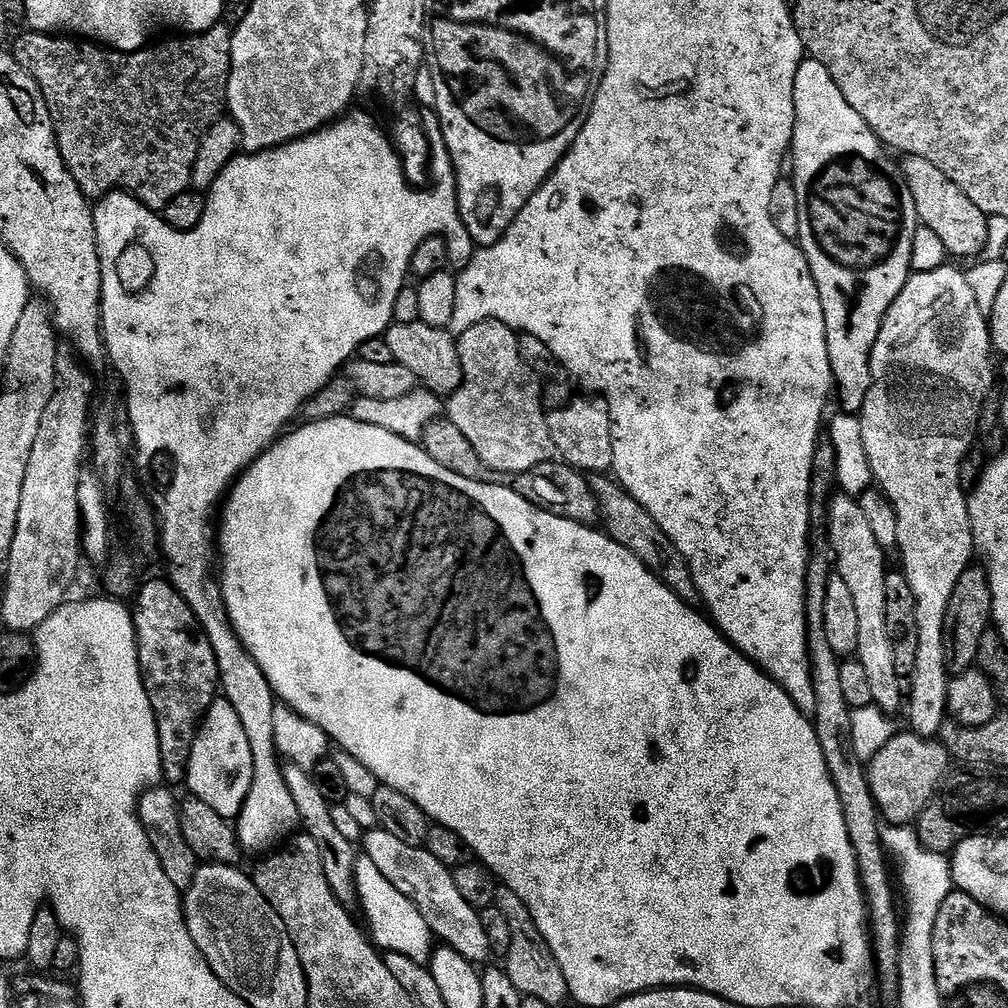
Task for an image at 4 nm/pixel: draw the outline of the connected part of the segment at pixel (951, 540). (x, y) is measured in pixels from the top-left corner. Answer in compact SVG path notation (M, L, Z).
M945 266L929 272L913 272L909 276L902 294L890 306L886 318L882 322L882 330L878 330L878 342L874 342L874 350L870 358L870 386L866 394L866 402L859 412L862 426L862 446L866 450L866 458L870 462L873 481L884 491L886 499L892 503L892 512L896 515L896 544L900 547L900 564L906 582L910 582L910 590L914 590L914 606L918 618L918 662L914 662L914 674L906 688L906 712L908 708L907 727L918 736L939 737L940 727L946 723L948 716L948 682L950 673L946 666L946 610L950 610L950 598L954 595L954 586L958 586L958 578L973 563L976 543L972 537L970 514L968 513L968 496L966 489L960 484L960 467L962 458L973 451L976 431L980 428L980 419L985 415L982 400L988 391L994 388L994 368L992 372L992 334L988 330L988 316L978 308L978 301L971 290L963 271Z

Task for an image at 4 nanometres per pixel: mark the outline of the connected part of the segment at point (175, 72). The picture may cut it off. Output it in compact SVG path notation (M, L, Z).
M218 23L205 32L181 35L179 37L181 40L172 40L169 44L158 45L157 48L145 46L138 52L118 52L95 42L89 42L83 38L69 38L64 34L49 34L31 30L25 31L25 33L25 36L17 38L14 55L17 62L38 82L52 115L52 125L56 127L56 144L64 158L64 165L70 170L74 182L78 182L78 186L84 191L85 197L99 198L105 196L107 192L123 190L137 196L147 208L162 210L171 200L178 198L178 194L192 188L192 171L194 162L198 158L202 138L208 133L210 126L214 126L217 120L225 115L228 103L233 29L227 23Z

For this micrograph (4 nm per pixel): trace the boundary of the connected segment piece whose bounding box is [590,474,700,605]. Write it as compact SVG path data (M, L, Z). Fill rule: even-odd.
M596 474L590 480L602 524L604 520L603 531L611 536L614 542L626 546L626 550L633 552L679 600L695 605L700 600L700 592L694 586L686 558L682 558L682 554L678 554L674 542L670 542L670 538L666 538L666 534L662 534L662 526L658 526L658 522L654 522L654 518L650 518L650 514L646 514L646 510L641 504L624 491L615 479L607 480L608 478L607 475Z

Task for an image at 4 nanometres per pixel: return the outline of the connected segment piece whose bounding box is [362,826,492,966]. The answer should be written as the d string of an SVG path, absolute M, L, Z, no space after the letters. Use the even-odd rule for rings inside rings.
M375 827L365 835L362 841L362 852L382 870L382 874L396 889L402 890L414 906L426 918L433 937L443 942L447 947L458 950L462 958L466 958L474 965L480 966L485 963L484 959L492 956L490 938L486 938L486 926L482 922L480 912L458 891L458 886L452 877L453 869L446 867L434 854L428 852L427 847L415 848L406 846L394 834L390 834L385 828Z

